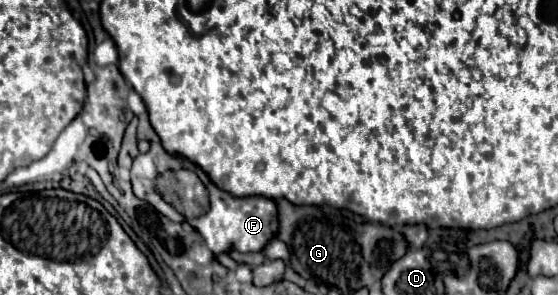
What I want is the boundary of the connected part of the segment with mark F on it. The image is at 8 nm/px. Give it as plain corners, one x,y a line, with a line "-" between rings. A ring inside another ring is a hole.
199,168
199,178
205,182
209,194
211,194
211,210
197,218
193,228
203,236
207,248
213,254
229,252
229,250
241,250
241,252
259,252
263,246
277,236
277,204
271,198
263,196
247,196
247,198
235,198
229,192
217,188
207,174

